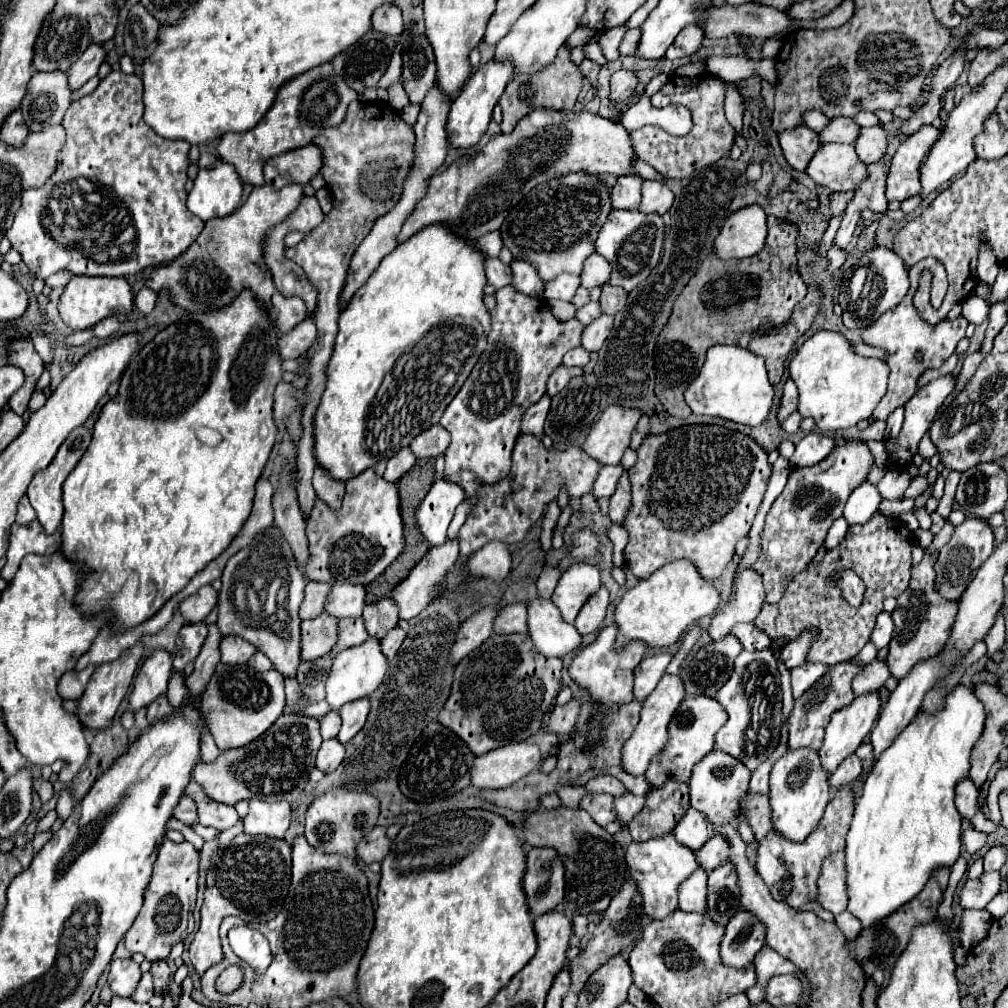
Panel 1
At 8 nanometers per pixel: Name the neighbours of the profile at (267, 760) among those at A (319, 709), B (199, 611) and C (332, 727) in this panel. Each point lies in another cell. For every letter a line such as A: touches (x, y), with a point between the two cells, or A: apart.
A: touches (310, 715)
B: apart
C: touches (319, 729)

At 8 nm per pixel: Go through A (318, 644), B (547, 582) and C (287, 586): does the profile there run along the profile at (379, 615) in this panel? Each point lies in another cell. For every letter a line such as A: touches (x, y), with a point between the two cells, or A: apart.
A: apart
B: apart
C: apart

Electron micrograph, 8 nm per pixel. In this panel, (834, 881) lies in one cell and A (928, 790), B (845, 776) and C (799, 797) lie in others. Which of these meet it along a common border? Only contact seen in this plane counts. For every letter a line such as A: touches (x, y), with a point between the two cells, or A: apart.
A: touches (845, 879)
B: apart
C: apart

